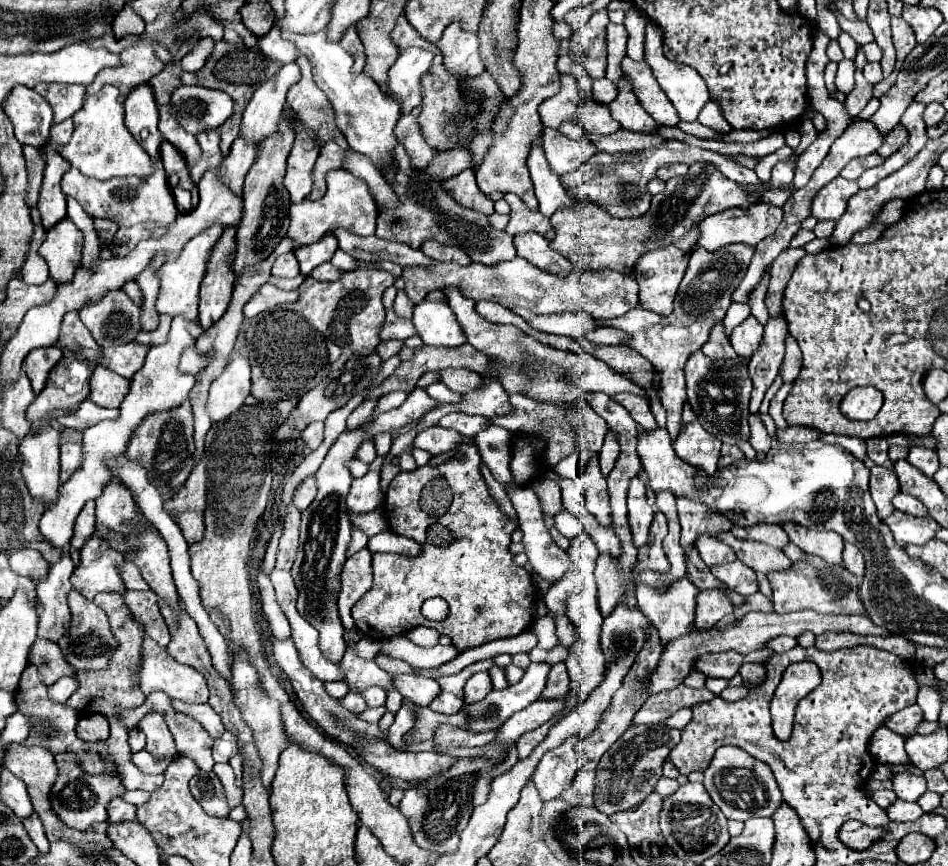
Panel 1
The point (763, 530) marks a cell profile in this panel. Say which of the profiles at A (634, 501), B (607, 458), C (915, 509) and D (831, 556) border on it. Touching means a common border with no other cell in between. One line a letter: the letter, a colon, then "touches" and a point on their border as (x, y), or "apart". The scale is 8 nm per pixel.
A: apart
B: apart
C: apart
D: touches (785, 532)

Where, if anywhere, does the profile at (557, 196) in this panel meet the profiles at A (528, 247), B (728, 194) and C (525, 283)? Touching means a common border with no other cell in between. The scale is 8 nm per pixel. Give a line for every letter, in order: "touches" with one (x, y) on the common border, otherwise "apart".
A: apart
B: touches (562, 208)
C: apart

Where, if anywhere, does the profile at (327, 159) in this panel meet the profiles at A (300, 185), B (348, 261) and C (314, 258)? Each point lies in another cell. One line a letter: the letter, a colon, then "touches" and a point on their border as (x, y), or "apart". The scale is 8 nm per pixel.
A: touches (311, 172)
B: apart
C: apart

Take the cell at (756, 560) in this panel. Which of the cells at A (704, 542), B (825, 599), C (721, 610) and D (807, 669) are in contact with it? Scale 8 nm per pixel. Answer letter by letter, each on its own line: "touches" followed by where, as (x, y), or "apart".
A: touches (729, 546)
B: touches (782, 570)
C: apart
D: apart

